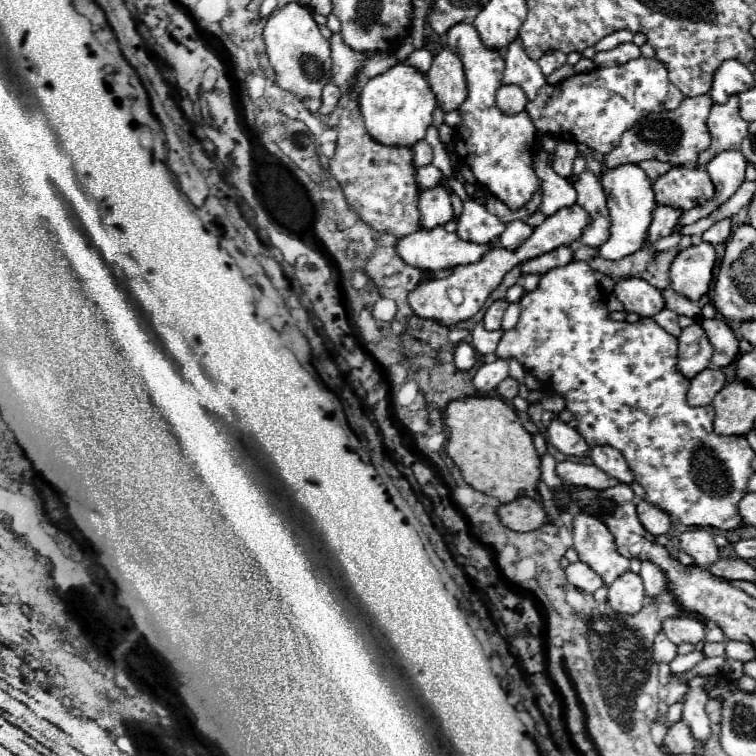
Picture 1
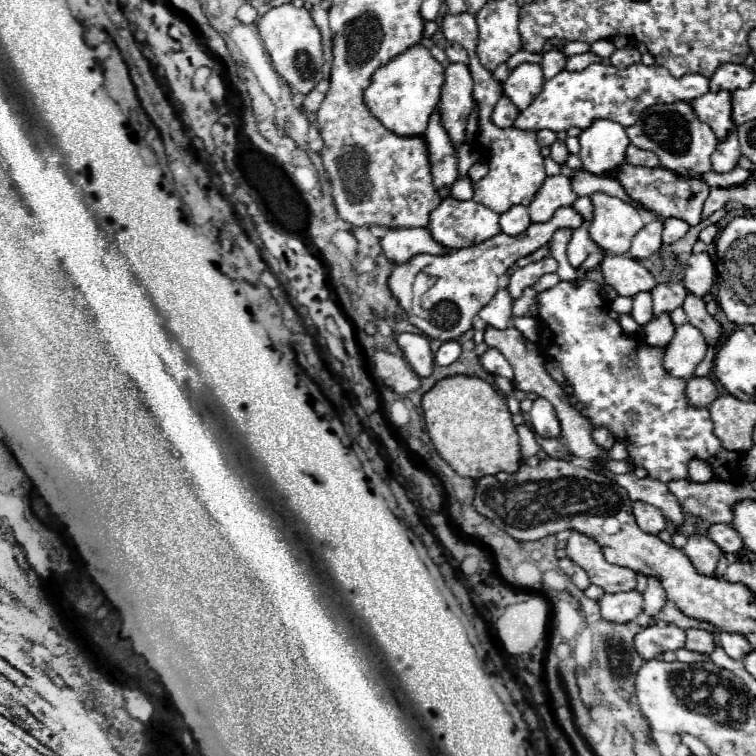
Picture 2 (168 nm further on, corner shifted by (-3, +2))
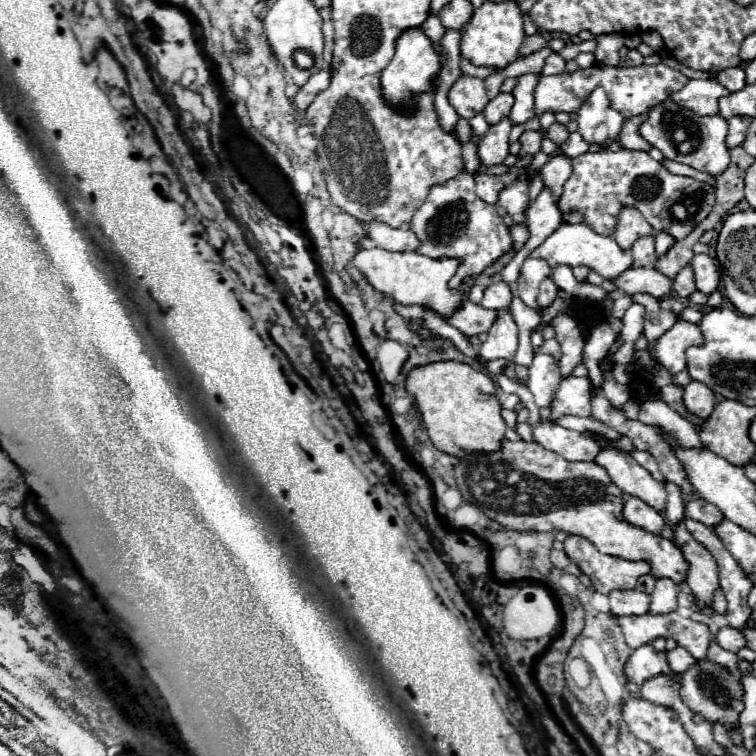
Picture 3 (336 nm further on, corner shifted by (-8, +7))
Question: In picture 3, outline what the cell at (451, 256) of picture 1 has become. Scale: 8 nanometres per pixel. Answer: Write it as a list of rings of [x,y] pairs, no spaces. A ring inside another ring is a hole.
[[[369,223],[369,235],[373,245],[383,247],[387,251],[415,251],[419,247],[419,239],[411,227],[393,229],[385,223]]]

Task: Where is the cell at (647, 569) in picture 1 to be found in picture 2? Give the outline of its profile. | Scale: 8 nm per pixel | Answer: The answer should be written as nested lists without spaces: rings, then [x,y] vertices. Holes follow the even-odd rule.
[[[648,580],[648,588],[644,592],[644,616],[646,618],[654,618],[662,606],[666,602],[666,592],[662,588],[662,584],[658,584],[658,580]]]

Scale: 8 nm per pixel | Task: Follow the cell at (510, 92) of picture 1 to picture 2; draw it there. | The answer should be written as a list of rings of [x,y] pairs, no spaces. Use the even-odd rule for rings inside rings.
[[[500,96],[500,100],[494,106],[494,112],[492,112],[490,120],[498,128],[510,128],[512,122],[516,120],[516,116],[518,116],[518,108],[506,96]]]

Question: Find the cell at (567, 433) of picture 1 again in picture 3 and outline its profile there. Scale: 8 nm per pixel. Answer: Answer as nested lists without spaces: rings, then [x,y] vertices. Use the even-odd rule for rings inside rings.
[[[535,353],[533,363],[529,365],[529,391],[535,397],[535,405],[539,409],[551,407],[551,399],[555,399],[555,391],[559,389],[561,375],[559,375],[559,363],[545,355]]]

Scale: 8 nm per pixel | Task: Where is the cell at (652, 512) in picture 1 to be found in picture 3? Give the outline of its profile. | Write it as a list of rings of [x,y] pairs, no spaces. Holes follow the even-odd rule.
[[[627,497],[623,513],[625,513],[625,521],[629,521],[631,525],[637,525],[649,533],[661,533],[661,529],[665,525],[665,519],[659,511],[655,511],[651,505],[647,505],[635,497]]]

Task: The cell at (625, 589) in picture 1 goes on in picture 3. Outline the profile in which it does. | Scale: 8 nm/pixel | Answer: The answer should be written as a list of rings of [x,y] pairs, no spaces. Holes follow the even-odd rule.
[[[637,589],[613,591],[609,595],[613,615],[645,615],[649,611],[649,595]]]

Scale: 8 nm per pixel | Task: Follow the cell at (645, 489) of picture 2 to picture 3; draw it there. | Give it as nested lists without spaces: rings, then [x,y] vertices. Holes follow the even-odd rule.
[[[685,519],[683,523],[685,523],[687,531],[713,553],[713,557],[719,565],[719,579],[721,579],[723,593],[727,597],[725,617],[727,617],[729,625],[735,629],[741,629],[741,631],[743,631],[743,627],[755,627],[755,625],[749,625],[753,609],[747,607],[747,595],[749,595],[753,583],[747,579],[745,571],[737,565],[737,561],[731,557],[731,553],[725,549],[725,545],[715,535],[715,531],[711,531],[703,523],[695,523],[693,519]]]

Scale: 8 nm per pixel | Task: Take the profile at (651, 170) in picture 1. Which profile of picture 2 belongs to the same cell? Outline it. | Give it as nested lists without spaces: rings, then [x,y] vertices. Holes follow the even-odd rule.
[[[632,144],[626,148],[626,162],[628,162],[628,164],[638,164],[638,166],[648,166],[648,168],[660,166],[654,152],[636,148],[636,146],[632,146]]]

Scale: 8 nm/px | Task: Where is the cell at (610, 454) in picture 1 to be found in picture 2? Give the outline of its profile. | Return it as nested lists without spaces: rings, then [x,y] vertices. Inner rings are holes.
[[[596,428],[594,430],[594,440],[598,440],[598,444],[602,444],[602,448],[610,450],[616,438],[614,438],[614,434],[608,428]]]

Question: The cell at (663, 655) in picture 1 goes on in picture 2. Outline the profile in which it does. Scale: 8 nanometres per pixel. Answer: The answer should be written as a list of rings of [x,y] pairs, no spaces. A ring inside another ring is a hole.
[[[656,622],[646,628],[642,628],[634,636],[634,650],[644,658],[650,660],[658,654],[664,654],[668,650],[680,650],[686,644],[686,632],[674,624]]]

